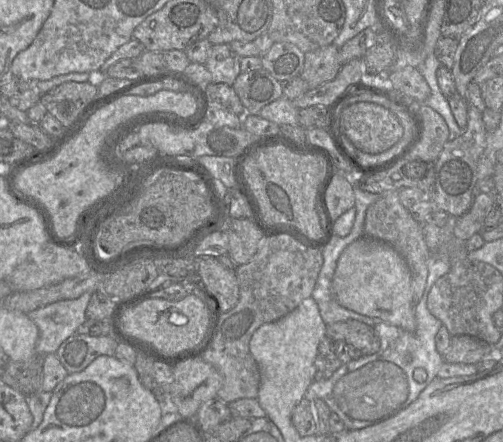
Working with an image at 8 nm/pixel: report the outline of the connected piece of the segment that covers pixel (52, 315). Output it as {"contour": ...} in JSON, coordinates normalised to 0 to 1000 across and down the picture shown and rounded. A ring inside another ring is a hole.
{"contour":[[[169,661],[151,676],[105,683],[54,708],[78,749],[74,803],[111,799],[119,781],[153,751],[173,722],[171,699],[183,663]]]}

